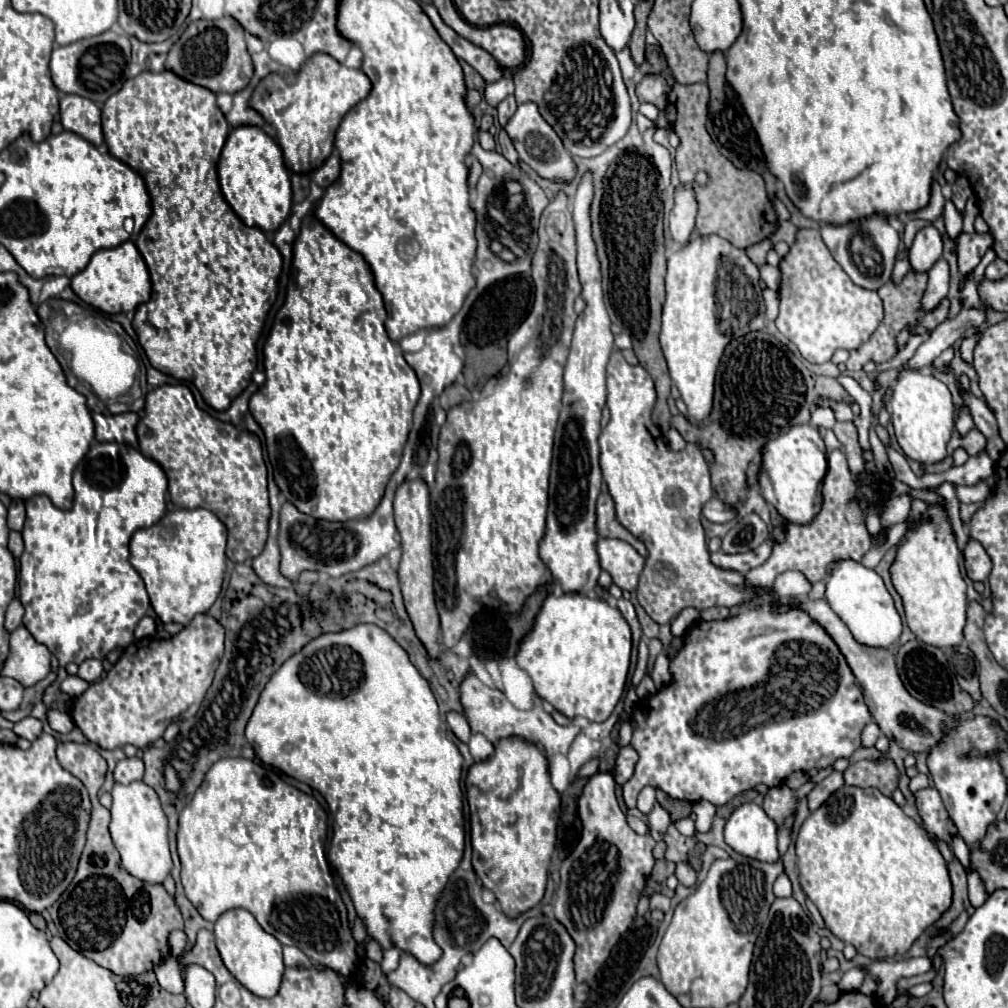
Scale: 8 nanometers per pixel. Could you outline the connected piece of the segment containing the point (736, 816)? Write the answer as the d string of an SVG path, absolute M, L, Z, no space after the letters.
M755 803L739 805L725 823L725 843L733 847L737 853L745 857L755 857L757 861L775 863L779 859L777 853L777 825L767 817L767 813Z

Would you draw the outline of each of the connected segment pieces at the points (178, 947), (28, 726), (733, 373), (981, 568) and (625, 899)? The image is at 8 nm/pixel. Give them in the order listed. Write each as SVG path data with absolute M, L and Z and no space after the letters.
M183 930L173 931L168 938L170 951L174 957L177 957L184 949L187 943L187 936Z
M25 717L25 719L21 719L19 723L15 723L13 731L15 731L19 737L23 737L23 739L35 741L35 739L41 735L41 731L43 731L43 721L37 719L37 717Z
M759 331L747 333L727 345L717 369L715 389L723 393L717 397L717 415L711 415L701 425L693 425L679 415L673 417L671 425L681 431L685 441L713 451L713 463L709 463L713 495L733 505L747 499L747 467L759 457L765 435L771 441L787 433L787 429L807 423L811 403L817 397L829 397L847 405L855 401L837 379L811 373L787 345Z
M969 539L965 545L965 569L973 581L985 581L991 573L991 559L975 539Z
M597 773L589 779L589 783L585 785L579 797L579 817L583 821L583 835L577 847L573 849L573 853L561 865L561 885L555 897L555 917L565 925L565 929L571 933L577 945L577 951L575 951L577 983L587 983L603 967L611 949L619 941L621 933L629 929L635 917L637 901L655 865L655 857L653 857L655 839L651 835L637 835L627 825L625 813L619 809L619 803L615 797L615 781L609 773Z

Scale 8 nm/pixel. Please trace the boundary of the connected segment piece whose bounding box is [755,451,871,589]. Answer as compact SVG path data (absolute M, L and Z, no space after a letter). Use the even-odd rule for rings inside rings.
M833 451L827 457L827 473L821 483L821 509L809 523L789 523L785 531L785 541L773 545L773 553L759 567L759 577L763 581L757 581L755 585L773 585L775 577L785 571L801 571L809 583L823 581L827 565L837 557L851 557L861 559L871 549L871 539L867 533L867 527L863 523L863 513L859 511L859 505L855 501L855 483L853 475L849 471L847 459L843 451Z

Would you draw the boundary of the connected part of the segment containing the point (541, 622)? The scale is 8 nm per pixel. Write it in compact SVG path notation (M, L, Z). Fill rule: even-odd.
M563 593L561 597L547 595L533 621L531 631L519 645L515 661L519 669L523 669L531 677L537 695L549 701L557 711L561 711L569 719L581 715L589 721L605 721L625 689L630 657L631 629L617 607L581 593Z

